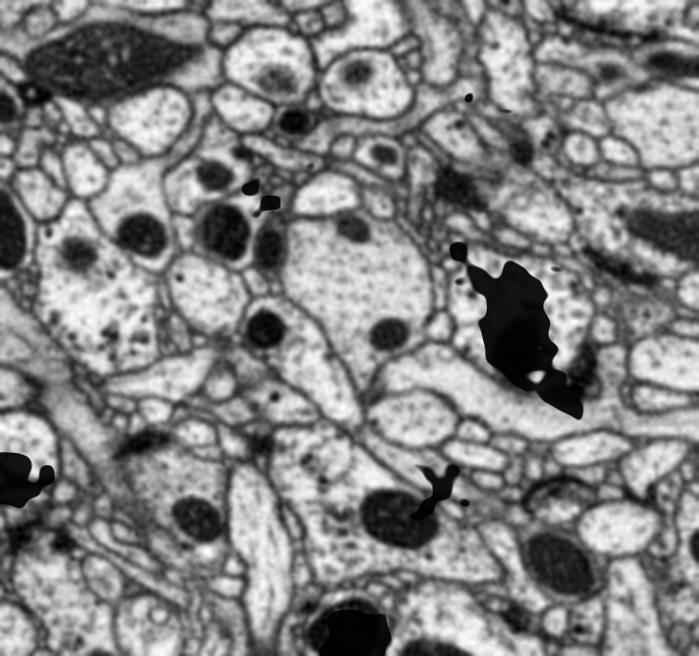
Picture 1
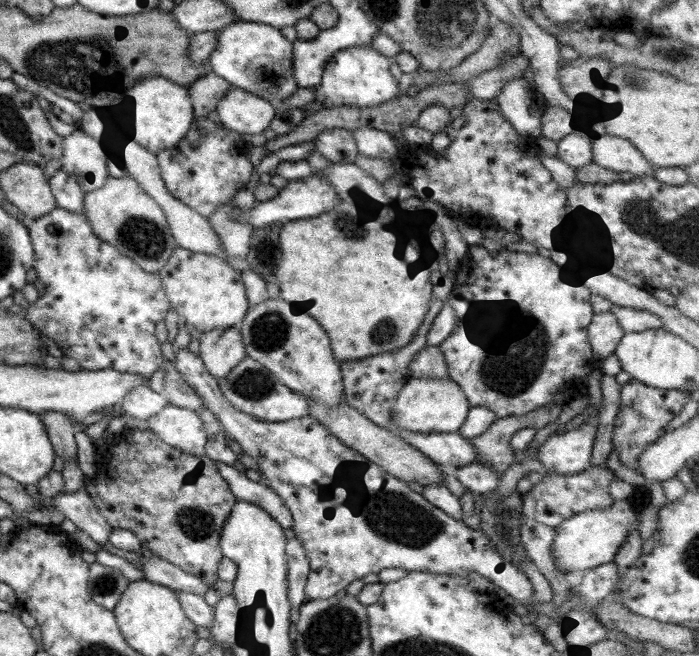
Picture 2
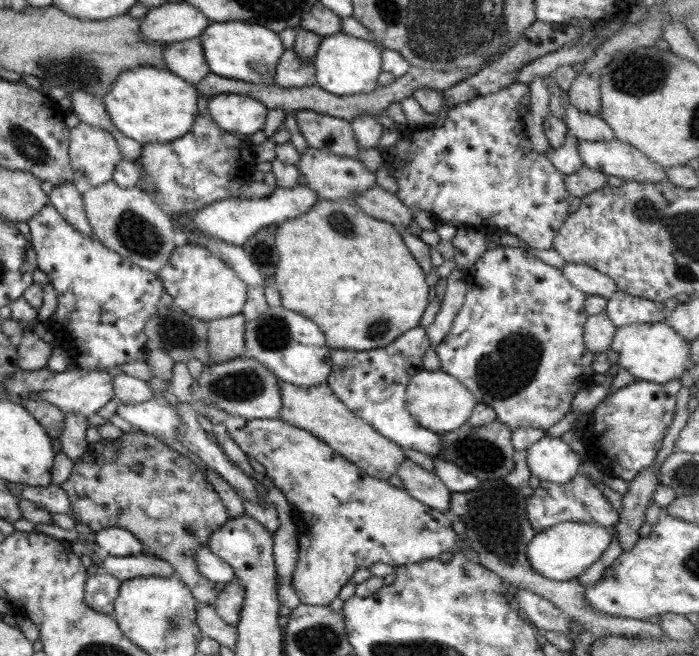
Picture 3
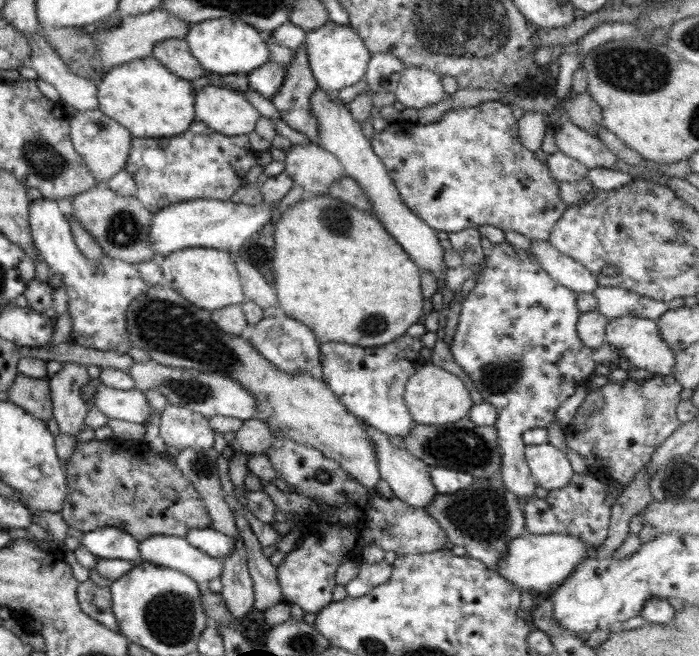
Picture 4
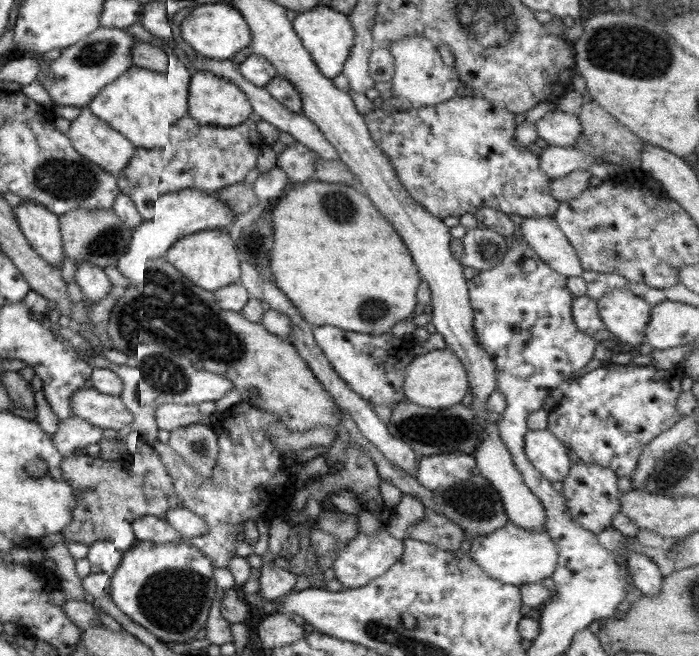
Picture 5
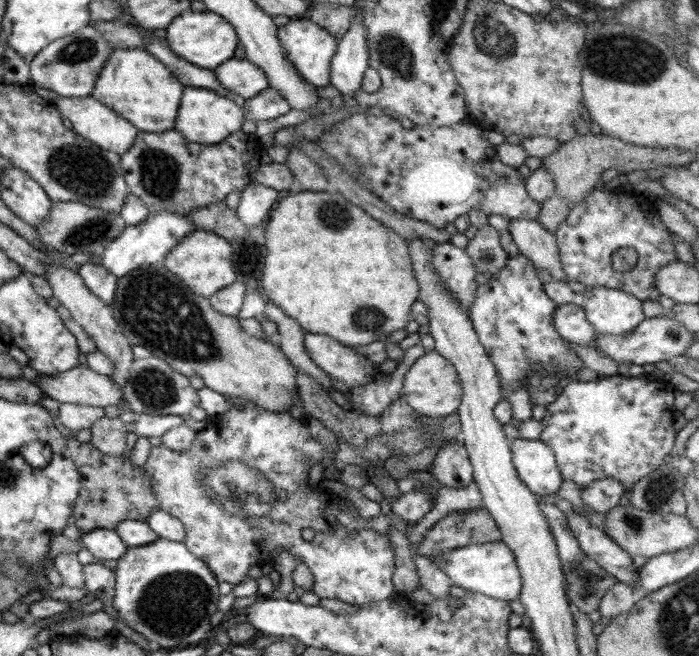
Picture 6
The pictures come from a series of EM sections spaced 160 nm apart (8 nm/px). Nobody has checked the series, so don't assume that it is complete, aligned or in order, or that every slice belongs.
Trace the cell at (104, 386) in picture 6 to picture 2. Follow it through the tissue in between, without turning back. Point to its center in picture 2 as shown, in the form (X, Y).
(179, 428)

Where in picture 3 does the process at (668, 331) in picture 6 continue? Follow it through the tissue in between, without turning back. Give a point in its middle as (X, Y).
(691, 319)

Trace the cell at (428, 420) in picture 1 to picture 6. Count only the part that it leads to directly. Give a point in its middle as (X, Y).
(431, 386)

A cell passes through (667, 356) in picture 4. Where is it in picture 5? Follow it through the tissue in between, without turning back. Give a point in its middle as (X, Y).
(625, 315)

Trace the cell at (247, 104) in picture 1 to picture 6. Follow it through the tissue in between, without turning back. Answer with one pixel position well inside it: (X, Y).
(204, 118)

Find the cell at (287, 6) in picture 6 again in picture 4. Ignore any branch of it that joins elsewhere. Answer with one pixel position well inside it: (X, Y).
(308, 13)

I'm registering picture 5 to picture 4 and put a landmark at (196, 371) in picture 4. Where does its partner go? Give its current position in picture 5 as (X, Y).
(198, 359)

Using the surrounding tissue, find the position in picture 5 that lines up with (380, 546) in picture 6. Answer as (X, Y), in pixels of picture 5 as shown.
(382, 534)

